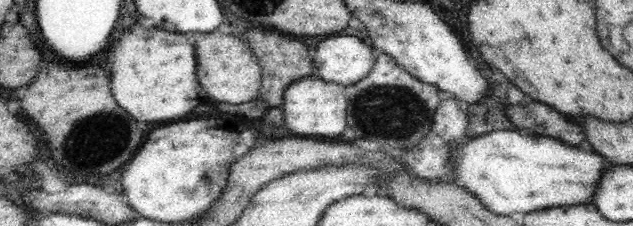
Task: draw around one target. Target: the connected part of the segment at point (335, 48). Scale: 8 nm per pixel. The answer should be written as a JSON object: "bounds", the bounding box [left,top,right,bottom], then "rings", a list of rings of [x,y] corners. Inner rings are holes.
{"bounds":[312,33,375,86],"rings":[[[357,33],[328,37],[320,45],[313,45],[312,56],[316,77],[320,77],[328,83],[338,83],[343,86],[358,83],[360,79],[370,73],[375,62],[372,46]]]}

